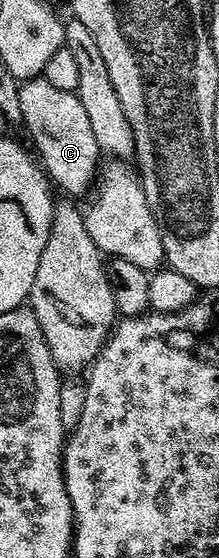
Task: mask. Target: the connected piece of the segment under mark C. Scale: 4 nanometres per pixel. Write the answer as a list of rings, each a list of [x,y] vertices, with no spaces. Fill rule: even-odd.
[[[42,78],[25,80],[20,85],[18,103],[22,106],[22,128],[28,131],[31,147],[49,181],[69,197],[87,197],[96,179],[102,153],[98,138],[94,138],[90,118],[76,93],[57,90]]]

